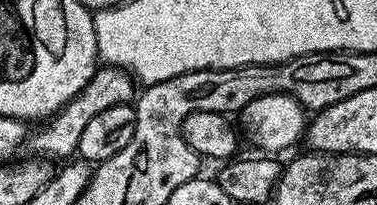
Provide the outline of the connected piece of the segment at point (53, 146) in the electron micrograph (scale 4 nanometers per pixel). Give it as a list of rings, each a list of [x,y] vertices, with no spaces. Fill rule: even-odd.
[[[100,65],[96,69],[95,75],[85,84],[85,88],[81,88],[81,92],[77,96],[73,96],[73,100],[64,104],[62,110],[44,125],[48,126],[36,138],[34,135],[30,139],[29,146],[39,153],[36,155],[46,156],[51,160],[56,160],[55,158],[70,159],[78,151],[81,132],[85,132],[89,120],[93,120],[93,116],[105,112],[105,108],[117,108],[134,103],[137,97],[135,86],[137,87],[136,79],[132,78],[126,70],[118,66]]]

